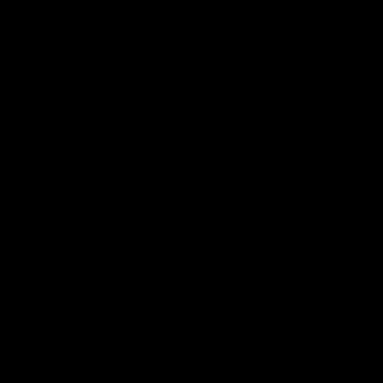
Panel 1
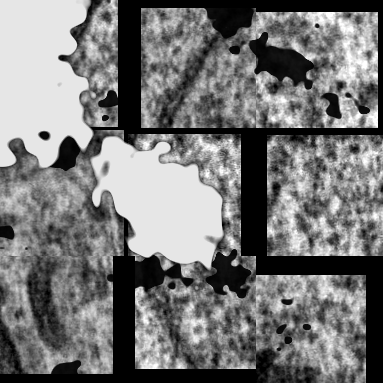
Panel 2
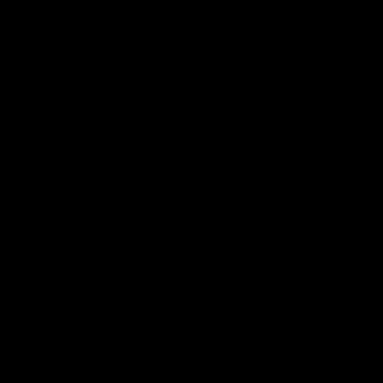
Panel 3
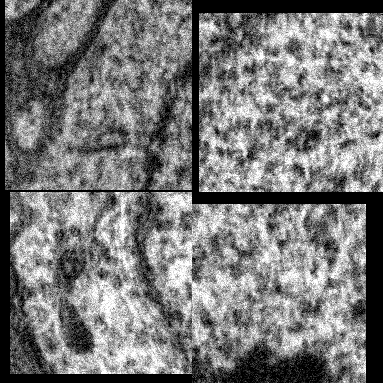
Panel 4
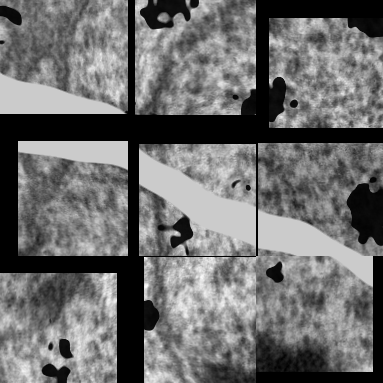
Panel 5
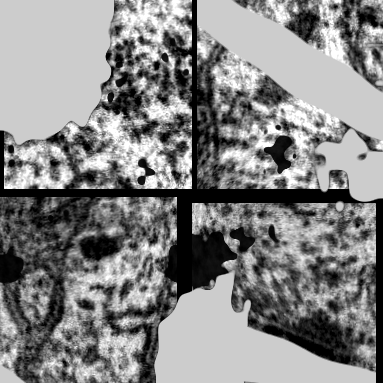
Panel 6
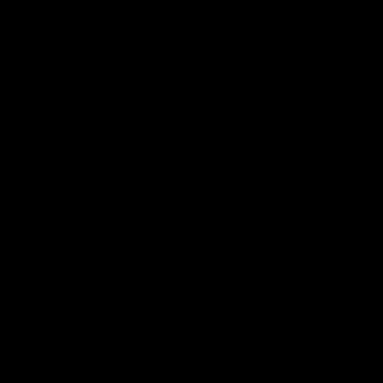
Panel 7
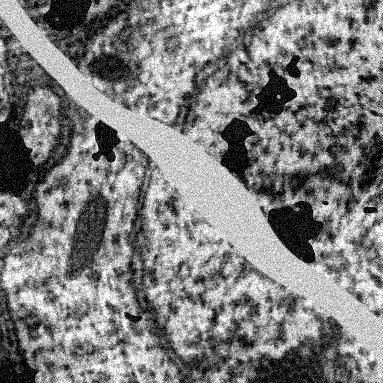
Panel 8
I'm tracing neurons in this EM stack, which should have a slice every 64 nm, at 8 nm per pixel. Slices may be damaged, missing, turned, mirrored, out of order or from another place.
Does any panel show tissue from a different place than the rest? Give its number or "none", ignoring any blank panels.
none

